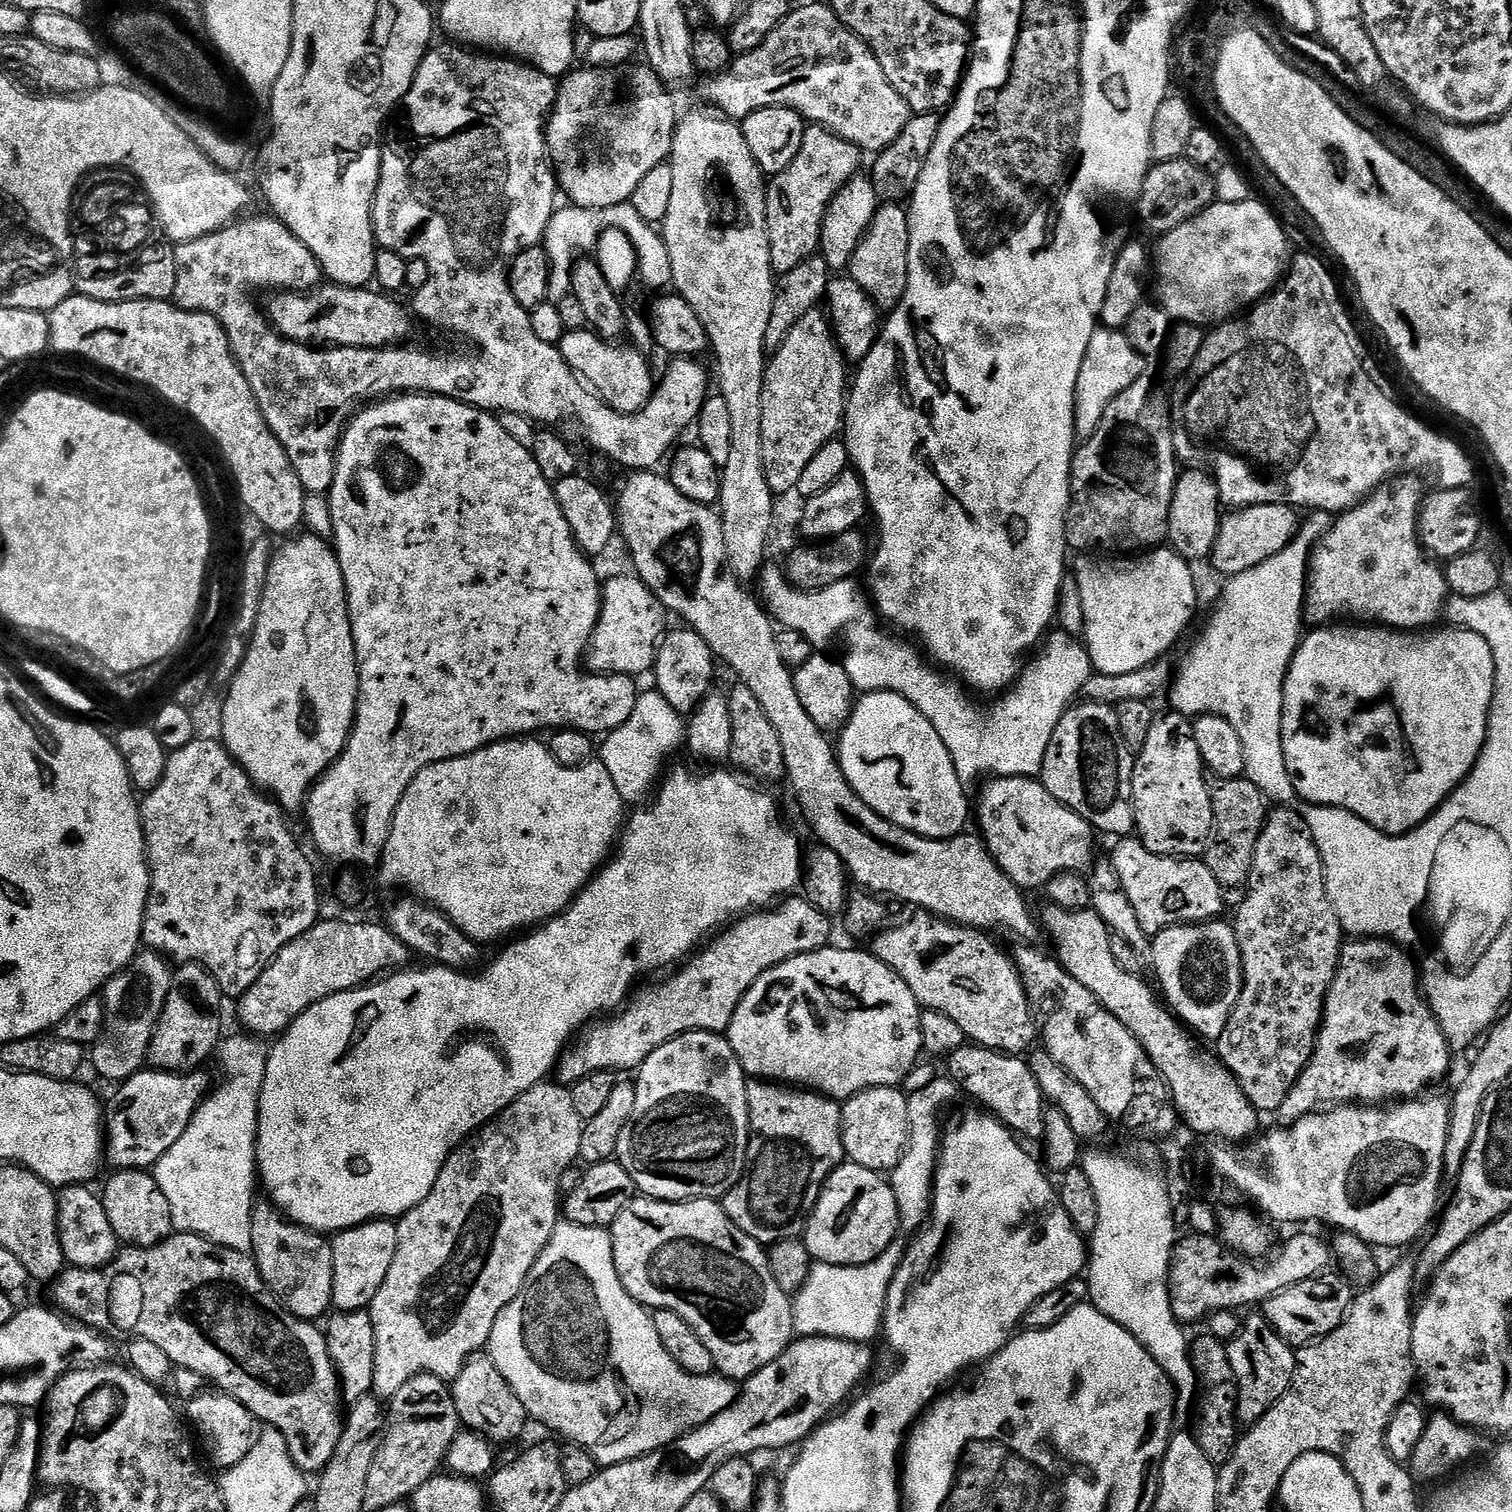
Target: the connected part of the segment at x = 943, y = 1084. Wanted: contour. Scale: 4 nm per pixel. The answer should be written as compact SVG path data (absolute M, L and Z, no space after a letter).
M941 1078L932 1080L925 1088L908 1096L908 1148L897 1168L890 1173L894 1198L898 1202L901 1229L915 1234L928 1223L932 1211L932 1181L936 1179L936 1161L940 1150L938 1132L936 1136L936 1115L948 1108L958 1097L954 1081Z

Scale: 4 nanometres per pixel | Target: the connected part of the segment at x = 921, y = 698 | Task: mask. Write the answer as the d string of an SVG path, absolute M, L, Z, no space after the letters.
M783 571L763 572L758 576L759 595L769 617L781 629L789 628L802 634L802 638L810 641L816 650L828 650L841 636L844 639L842 663L853 689L864 694L893 692L906 698L906 702L915 706L922 718L938 730L938 738L942 738L942 746L946 746L958 778L966 786L979 776L1039 777L1053 730L1094 675L1092 659L1083 643L1056 630L1021 667L1016 683L999 698L993 699L996 701L983 712L955 679L925 662L915 647L912 649L895 640L900 638L885 631L855 579L834 582L834 586L822 590L802 592L788 583Z

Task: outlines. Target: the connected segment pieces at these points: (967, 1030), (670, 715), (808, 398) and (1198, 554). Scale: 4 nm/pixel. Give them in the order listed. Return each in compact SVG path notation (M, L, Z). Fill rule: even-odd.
M912 914L905 924L897 923L895 926L889 926L879 933L871 941L870 948L875 956L882 961L886 966L890 966L894 970L894 974L898 974L898 978L902 978L902 982L906 982L906 986L910 986L910 994L914 994L914 998L919 1002L921 1009L937 1012L938 1014L946 1014L946 1018L950 1018L955 1024L962 1030L962 1034L973 1045L981 1048L991 1048L993 1052L999 1052L1001 1054L1007 1054L1010 1056L1020 1056L1027 1053L1029 1049L1033 1047L1032 1043L1037 1043L1038 1040L1038 1028L1032 1025L1032 1008L1028 1005L1028 999L1030 999L1030 993L1024 983L1023 977L1020 975L1019 969L1016 967L1013 959L1004 954L1003 950L991 940L991 935L985 934L983 931L966 928L958 924L953 924L949 921L940 919L939 916L933 916L931 914Z
M641 691L637 695L634 714L630 714L630 718L626 718L622 726L607 733L603 737L604 745L601 748L599 745L598 748L598 758L604 763L606 770L610 770L610 778L614 778L614 786L618 786L618 794L625 805L636 806L649 799L665 771L664 759L679 744L681 747L685 736L685 717L676 712L674 706L670 706L670 702L666 702L660 692Z
M813 310L802 314L798 322L786 334L780 348L771 353L764 370L764 389L762 390L762 462L764 474L773 493L792 492L802 478L802 470L810 466L810 458L822 450L830 441L837 439L844 423L846 407L846 380L844 384L846 361L832 335L831 323L823 311Z
M1192 466L1181 471L1172 491L1170 514L1168 515L1168 539L1172 551L1189 562L1207 561L1212 555L1214 538L1220 529L1222 505L1216 482L1207 471Z

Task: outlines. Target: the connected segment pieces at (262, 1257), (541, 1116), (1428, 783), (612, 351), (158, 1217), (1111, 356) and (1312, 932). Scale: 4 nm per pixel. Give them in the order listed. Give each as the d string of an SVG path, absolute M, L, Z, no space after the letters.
M271 1202L253 1203L252 1250L265 1286L273 1292L285 1312L305 1322L327 1317L332 1308L334 1258L331 1243L321 1233L294 1224L276 1211Z
M541 1082L526 1090L510 1107L496 1115L495 1120L484 1125L479 1132L473 1132L464 1143L451 1152L438 1174L438 1182L434 1182L434 1190L426 1194L426 1198L414 1210L399 1217L396 1224L398 1234L398 1250L394 1254L394 1262L390 1262L390 1274L386 1274L386 1282L374 1294L370 1305L370 1315L374 1326L374 1382L371 1395L381 1402L391 1402L394 1394L410 1382L410 1378L430 1374L440 1380L451 1382L462 1371L468 1359L475 1352L487 1345L490 1334L494 1330L494 1322L498 1314L517 1296L542 1250L550 1242L556 1225L562 1216L562 1195L559 1190L559 1179L566 1169L580 1160L582 1146L582 1130L584 1121L578 1110L574 1110L574 1098L571 1091L559 1082Z
M1320 626L1301 639L1292 655L1292 665L1284 680L1284 709L1282 710L1282 754L1286 758L1286 770L1292 779L1297 797L1321 808L1341 808L1374 826L1388 836L1404 833L1424 823L1468 777L1478 762L1480 751L1488 737L1488 715L1496 687L1496 667L1490 642L1482 634L1474 634L1465 628L1444 626L1441 632L1424 630L1413 634L1408 630L1393 630L1383 626Z
M568 330L558 345L562 358L572 367L572 371L600 401L616 412L640 412L652 396L654 376L648 373L645 355L635 347L619 348L616 342L600 339L591 330Z
M116 1170L104 1184L102 1199L110 1230L114 1230L121 1245L134 1248L152 1248L173 1235L170 1204L158 1186L155 1175L148 1170Z
M1097 327L1090 336L1089 345L1083 354L1082 367L1075 383L1075 434L1086 441L1093 436L1101 421L1105 407L1125 388L1145 375L1147 361L1130 346L1123 331Z
M1276 806L1267 813L1267 820L1264 821L1264 828L1258 838L1252 869L1248 875L1248 883L1244 894L1244 901L1235 909L1236 920L1234 927L1238 938L1238 950L1242 960L1242 974L1244 975L1244 988L1240 992L1238 1002L1234 1010L1228 1016L1226 1026L1222 1030L1219 1040L1215 1041L1214 1048L1220 1051L1219 1063L1223 1064L1236 1081L1240 1083L1241 1090L1246 1094L1249 1102L1256 1107L1257 1113L1264 1112L1279 1113L1282 1102L1286 1102L1286 1094L1294 1086L1296 1079L1302 1074L1302 1070L1312 1061L1312 1052L1316 1048L1316 1035L1320 1032L1320 1024L1324 1021L1324 1003L1326 994L1334 982L1336 967L1340 961L1340 950L1346 943L1346 933L1340 926L1338 914L1334 914L1334 906L1330 898L1324 894L1324 886L1321 881L1324 879L1324 870L1320 863L1320 851L1312 840L1310 826L1299 816L1291 806Z

